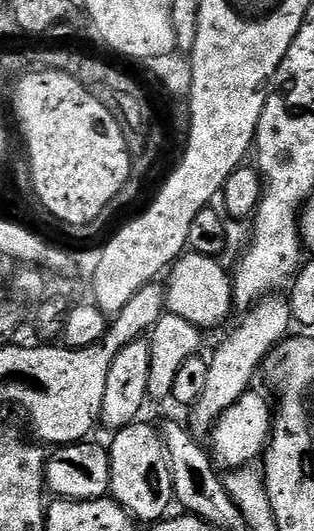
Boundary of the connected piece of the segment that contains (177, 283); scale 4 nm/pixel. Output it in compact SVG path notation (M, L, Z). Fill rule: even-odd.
M184 252L171 266L165 281L166 312L170 316L185 319L185 323L193 323L200 331L208 331L207 329L225 324L231 313L231 305L236 304L235 286L232 274L226 273L219 264L216 258Z

